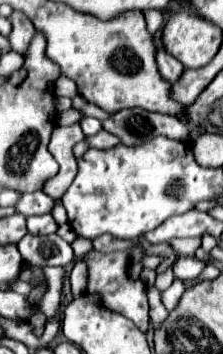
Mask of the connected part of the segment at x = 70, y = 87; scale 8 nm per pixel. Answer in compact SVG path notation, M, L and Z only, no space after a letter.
M61 75L55 83L54 94L56 97L63 95L74 99L78 95L78 91L76 91L76 85L70 79L66 79L66 76Z

